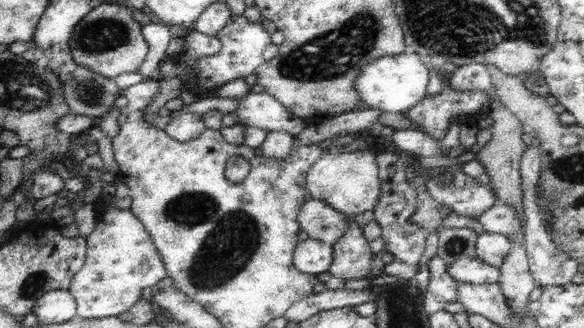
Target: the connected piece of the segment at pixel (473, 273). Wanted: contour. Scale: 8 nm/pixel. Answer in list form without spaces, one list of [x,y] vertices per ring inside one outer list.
[[[461,258],[446,264],[447,273],[457,282],[493,284],[500,277],[500,267],[489,265],[477,258]]]

